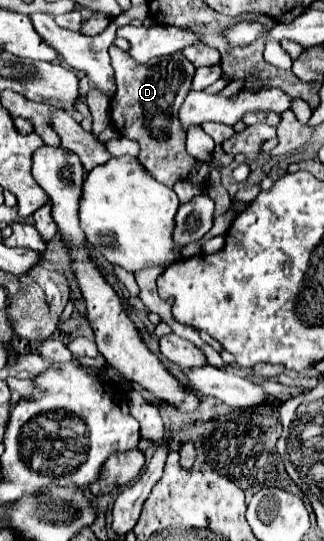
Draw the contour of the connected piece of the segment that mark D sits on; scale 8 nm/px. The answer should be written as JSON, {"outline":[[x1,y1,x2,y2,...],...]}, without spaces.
{"outline":[[116,45,110,47,112,67,116,75,116,93,110,99,110,123,122,137,140,143,140,163,166,187,188,177,196,159,186,151,186,129,180,129,176,117,184,97,190,91,194,65,182,55,172,53,168,57,152,59,146,65,138,65,126,51]]}

